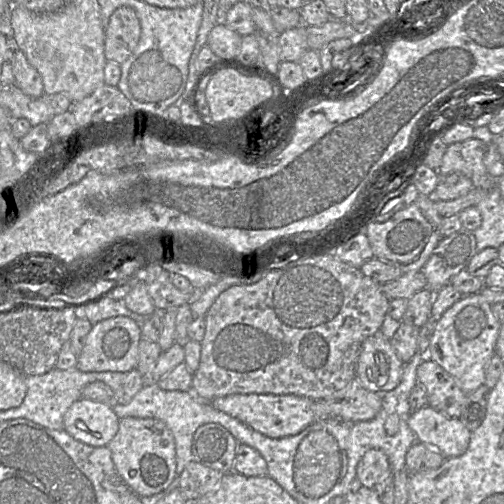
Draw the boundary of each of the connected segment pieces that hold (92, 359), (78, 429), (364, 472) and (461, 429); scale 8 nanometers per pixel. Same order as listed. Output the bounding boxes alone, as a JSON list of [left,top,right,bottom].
[[77,316,141,372],[64,397,120,446],[356,449,393,487],[408,405,471,458]]

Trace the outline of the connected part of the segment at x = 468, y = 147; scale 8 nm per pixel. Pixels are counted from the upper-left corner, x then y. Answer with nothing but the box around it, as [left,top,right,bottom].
[438,138,498,188]

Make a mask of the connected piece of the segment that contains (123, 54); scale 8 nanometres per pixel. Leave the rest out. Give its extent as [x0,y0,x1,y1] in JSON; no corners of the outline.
[104,6,141,64]

